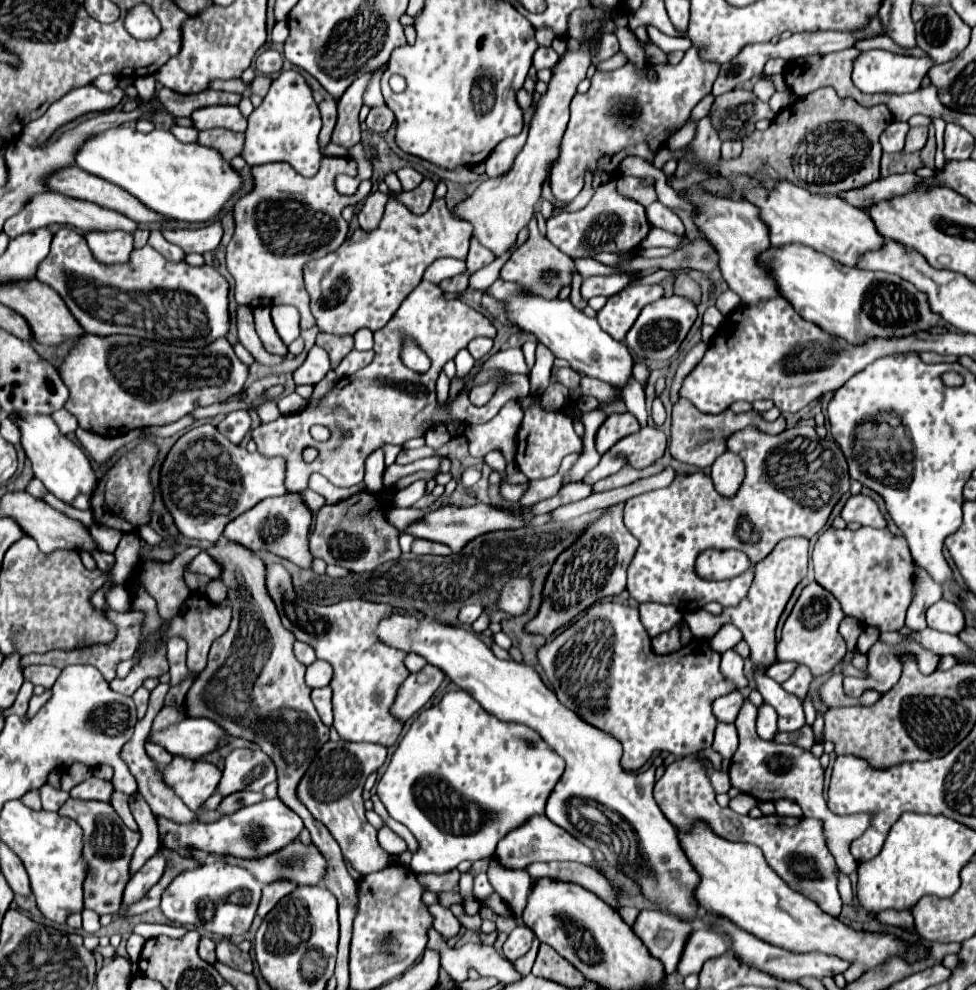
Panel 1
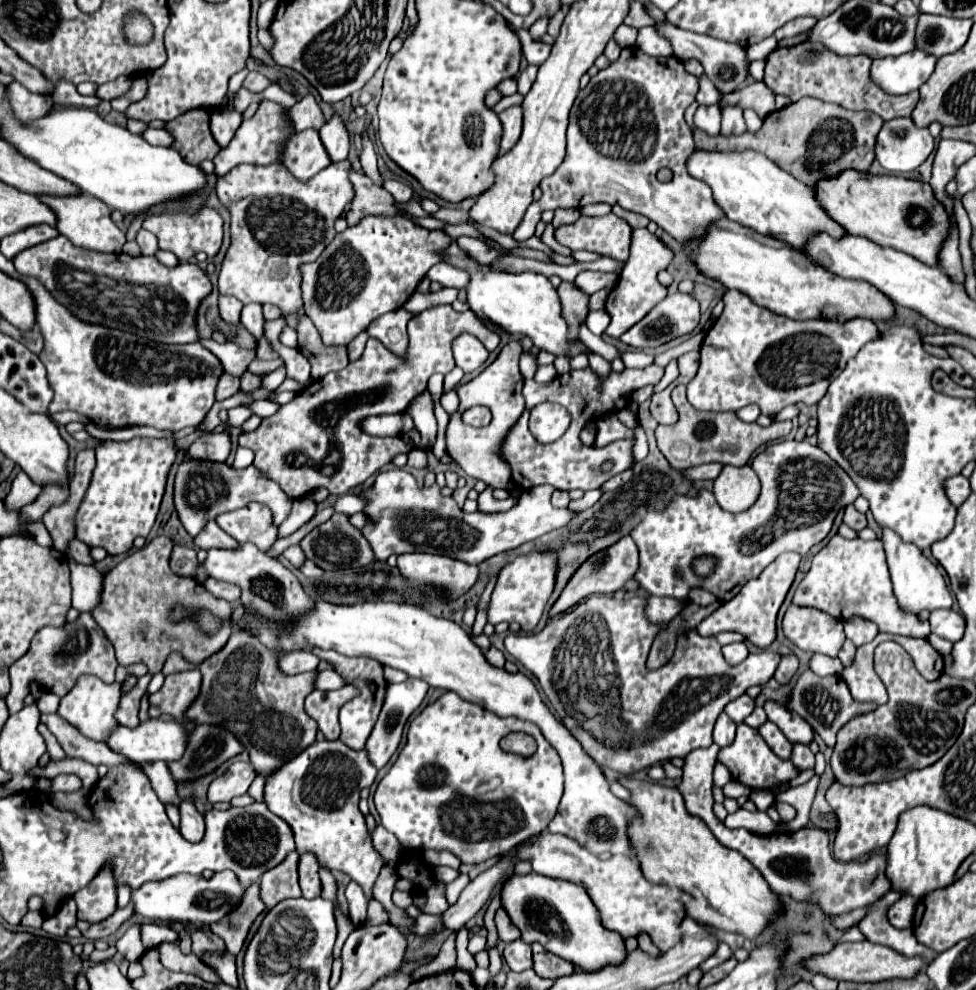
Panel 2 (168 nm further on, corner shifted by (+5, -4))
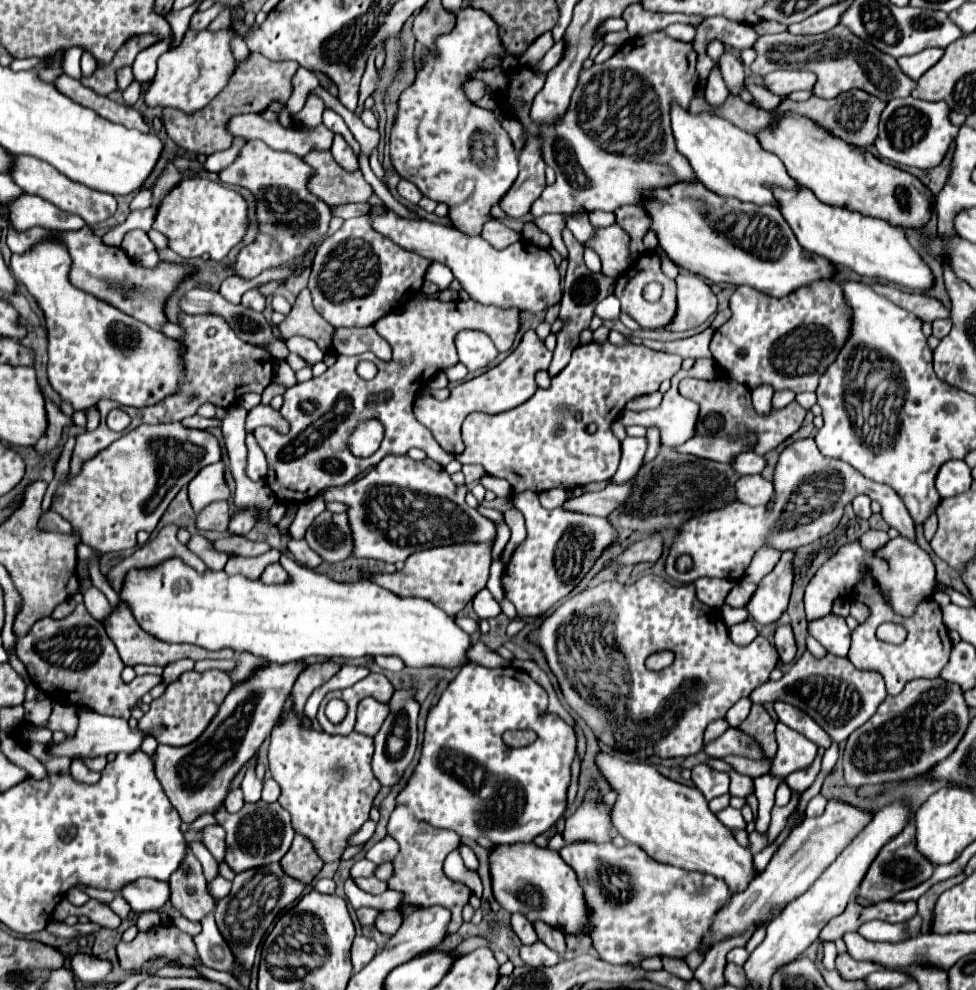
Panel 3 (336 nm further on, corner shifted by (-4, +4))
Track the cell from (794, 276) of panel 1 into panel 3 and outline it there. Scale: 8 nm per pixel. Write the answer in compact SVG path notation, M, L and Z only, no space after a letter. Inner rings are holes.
M696 181L696 183L676 183L672 187L656 191L656 195L650 193L646 197L644 207L648 209L648 213L652 213L652 229L658 233L658 241L662 249L668 253L668 257L676 265L692 273L698 273L714 283L722 281L730 285L748 285L770 297L784 297L800 287L812 285L814 281L822 281L836 275L836 267L828 259L808 253L796 241L796 235L788 227L782 213L768 205L756 207L736 201L734 197L720 197L710 189L706 189L700 181Z

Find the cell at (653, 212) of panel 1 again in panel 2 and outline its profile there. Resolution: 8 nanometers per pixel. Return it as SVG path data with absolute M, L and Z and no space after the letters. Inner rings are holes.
M637 229L633 231L633 241L631 241L631 255L619 273L619 279L615 287L611 289L605 309L611 315L611 325L607 327L607 335L611 337L621 337L627 329L631 329L635 323L639 323L659 301L665 299L667 289L657 281L657 273L665 269L671 263L671 251L657 239L657 235L649 233L647 229Z

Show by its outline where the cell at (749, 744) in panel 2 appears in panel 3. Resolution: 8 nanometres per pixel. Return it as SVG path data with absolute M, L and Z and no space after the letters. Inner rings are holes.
M728 727L728 731L722 737L718 737L716 741L704 747L704 753L708 757L718 757L718 759L728 755L742 755L742 757L758 759L758 761L766 759L758 741L738 727Z

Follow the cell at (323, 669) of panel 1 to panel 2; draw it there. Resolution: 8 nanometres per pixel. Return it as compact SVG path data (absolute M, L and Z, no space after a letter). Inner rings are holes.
M333 669L321 671L317 677L319 677L319 679L315 681L317 689L339 689L339 687L345 685L345 683L343 683L343 677L341 677L337 671L333 671Z

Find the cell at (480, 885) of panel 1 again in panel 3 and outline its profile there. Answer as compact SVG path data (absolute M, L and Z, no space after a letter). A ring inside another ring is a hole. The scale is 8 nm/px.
M398 805L394 809L394 813L390 815L388 835L392 835L400 845L400 853L392 861L394 877L388 881L388 887L402 891L404 903L422 905L422 907L442 905L442 907L450 909L452 925L448 925L448 933L458 931L458 927L462 925L462 907L468 903L472 893L464 883L448 879L446 873L442 871L442 865L444 865L448 853L455 850L460 844L460 837L454 831L436 829L432 825L424 825L424 821L412 819L408 809L404 809L402 805Z

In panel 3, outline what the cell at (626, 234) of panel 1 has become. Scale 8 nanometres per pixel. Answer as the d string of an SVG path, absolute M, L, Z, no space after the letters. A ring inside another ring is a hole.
M618 225L610 227L596 227L594 235L584 243L584 247L594 249L602 259L604 275L616 279L632 265L630 253L630 235Z

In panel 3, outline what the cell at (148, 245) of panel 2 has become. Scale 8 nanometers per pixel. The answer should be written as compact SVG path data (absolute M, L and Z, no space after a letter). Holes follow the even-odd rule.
M154 209L132 211L132 213L128 215L128 219L122 223L122 229L124 229L124 233L128 233L128 231L132 231L132 229L150 231L150 229L152 229L152 223L154 223L154 215L156 215L156 211L154 211Z

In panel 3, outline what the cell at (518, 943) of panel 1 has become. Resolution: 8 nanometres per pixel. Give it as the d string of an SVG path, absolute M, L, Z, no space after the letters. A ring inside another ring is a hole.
M540 939L534 941L532 945L522 945L520 949L520 957L526 965L530 967L540 967L540 965L556 965L560 961L560 957L556 953L552 953Z

